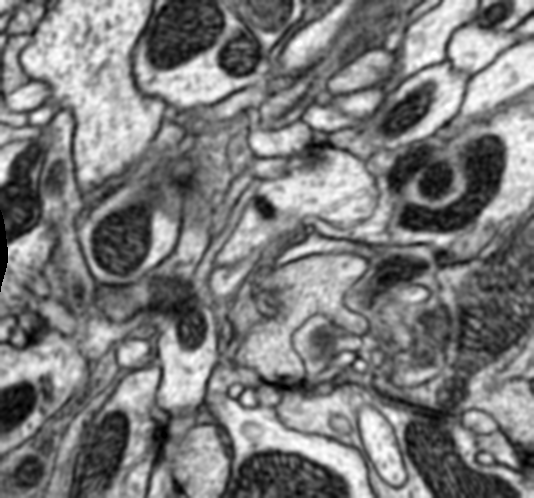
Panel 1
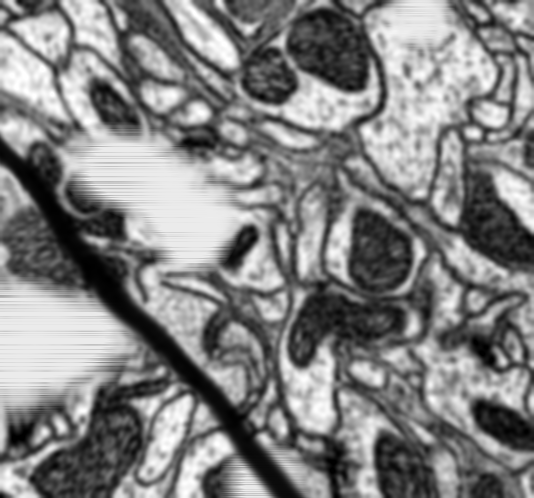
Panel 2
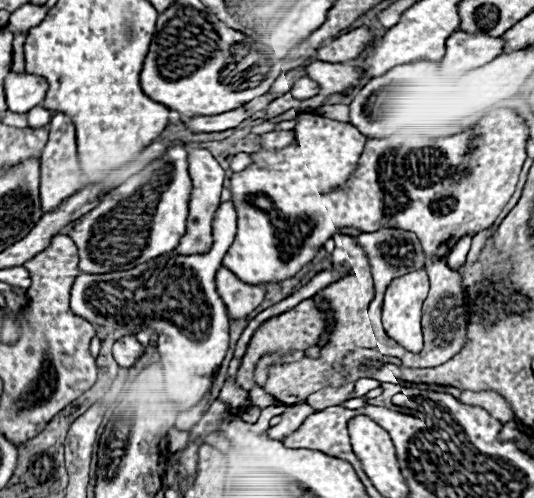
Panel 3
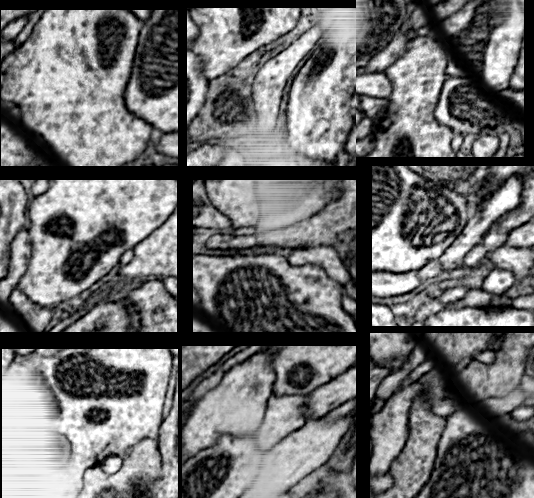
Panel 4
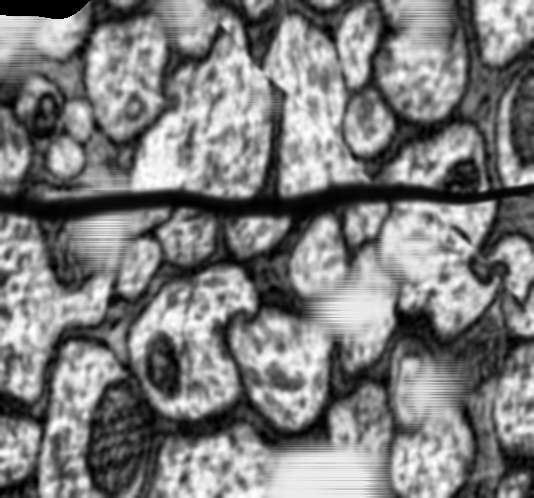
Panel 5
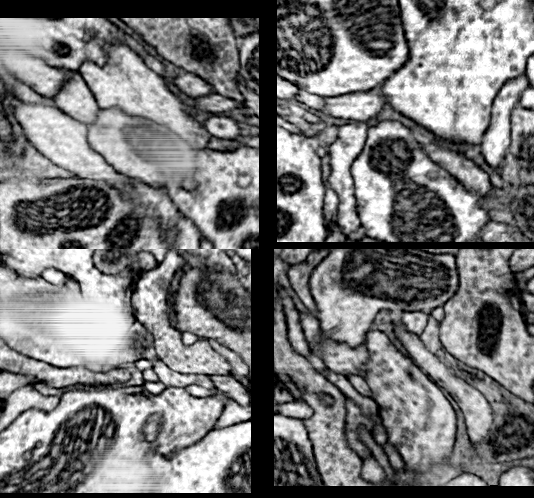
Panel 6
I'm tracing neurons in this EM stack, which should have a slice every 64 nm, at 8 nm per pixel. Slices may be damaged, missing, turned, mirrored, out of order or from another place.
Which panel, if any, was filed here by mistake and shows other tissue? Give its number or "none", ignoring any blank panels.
5

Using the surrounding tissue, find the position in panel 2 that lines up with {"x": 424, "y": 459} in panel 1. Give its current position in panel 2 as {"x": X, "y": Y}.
{"x": 119, "y": 457}

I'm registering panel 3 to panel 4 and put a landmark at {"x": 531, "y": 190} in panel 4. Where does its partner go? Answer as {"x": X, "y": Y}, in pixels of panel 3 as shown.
{"x": 335, "y": 5}

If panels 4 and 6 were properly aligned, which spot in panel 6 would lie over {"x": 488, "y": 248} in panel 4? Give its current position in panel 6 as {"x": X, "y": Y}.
{"x": 225, "y": 96}

